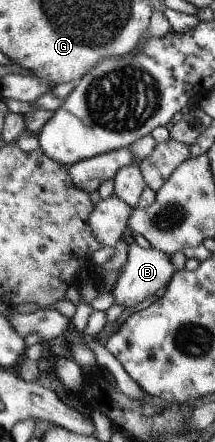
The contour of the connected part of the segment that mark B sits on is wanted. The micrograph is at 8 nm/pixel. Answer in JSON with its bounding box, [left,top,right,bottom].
[110,237,176,307]

